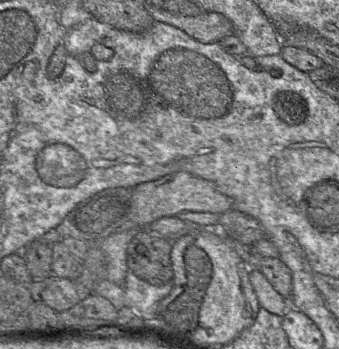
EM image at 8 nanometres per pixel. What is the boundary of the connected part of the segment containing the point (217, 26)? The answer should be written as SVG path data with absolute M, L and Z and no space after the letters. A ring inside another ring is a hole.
M153 5L146 8L155 21L173 25L203 43L218 42L234 33L231 21L217 12L202 10L196 16L183 16Z

